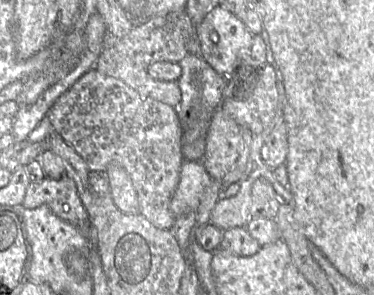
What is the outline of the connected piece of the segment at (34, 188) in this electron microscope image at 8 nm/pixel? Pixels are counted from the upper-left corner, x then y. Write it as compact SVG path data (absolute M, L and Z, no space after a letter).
M66 174L56 180L46 177L41 182L31 181L27 187L23 206L34 209L46 205L60 219L74 226L96 247L96 230L78 195L73 179Z

